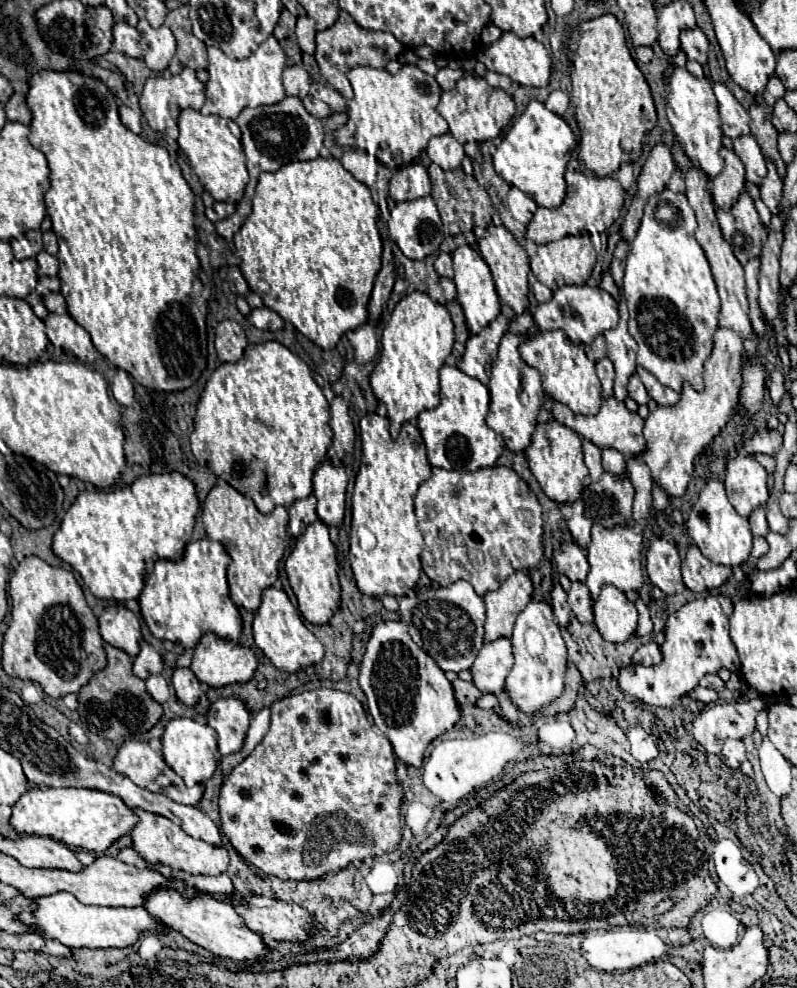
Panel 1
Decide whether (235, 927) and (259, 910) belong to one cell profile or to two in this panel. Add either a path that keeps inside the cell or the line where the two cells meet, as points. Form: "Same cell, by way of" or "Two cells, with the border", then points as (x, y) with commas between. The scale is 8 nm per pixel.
Two cells, with the border (233, 903), (235, 912), (242, 915), (247, 928), (255, 931), (255, 934), (262, 936), (262, 939), (267, 943)

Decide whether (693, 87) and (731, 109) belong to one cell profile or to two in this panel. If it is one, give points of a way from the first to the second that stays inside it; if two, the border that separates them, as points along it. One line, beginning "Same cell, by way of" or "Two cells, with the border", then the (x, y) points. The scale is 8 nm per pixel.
Two cells, with the border (713, 80), (713, 92), (715, 93), (717, 99), (720, 127), (724, 135)

